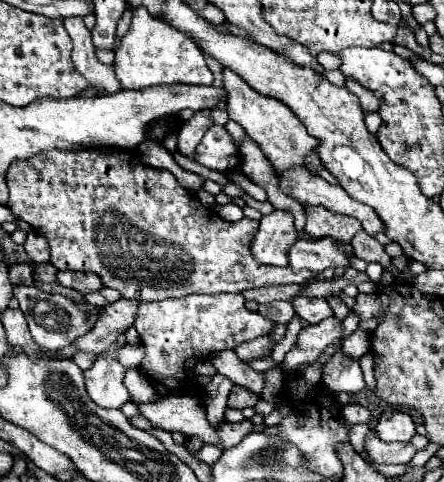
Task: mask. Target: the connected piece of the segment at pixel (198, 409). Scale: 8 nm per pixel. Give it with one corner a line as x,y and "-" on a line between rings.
161,397
155,403
137,405
139,413
151,421
153,427
165,431
179,431
187,437
195,435
207,445
219,445
217,429
209,425
205,407
193,397

